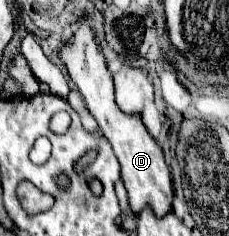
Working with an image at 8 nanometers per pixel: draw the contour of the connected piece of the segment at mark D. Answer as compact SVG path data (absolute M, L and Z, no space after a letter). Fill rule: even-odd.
M83 19L81 27L77 27L77 31L63 43L63 47L59 49L59 59L67 67L71 81L77 85L79 93L87 103L87 109L97 119L103 135L107 137L115 151L115 157L119 159L121 177L129 193L129 205L133 213L139 213L143 207L149 205L157 215L165 215L171 209L173 189L171 173L165 163L163 151L157 145L157 141L149 135L147 127L141 121L141 115L127 115L117 107L113 95L113 77L107 69L105 57L95 39L95 31L87 19Z

